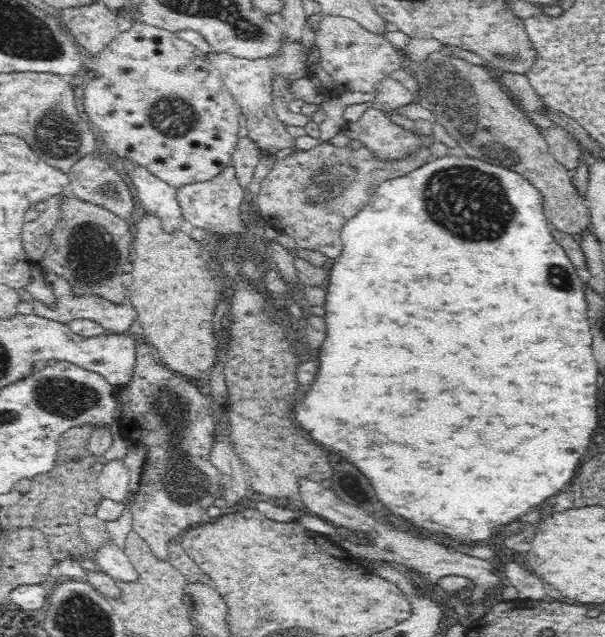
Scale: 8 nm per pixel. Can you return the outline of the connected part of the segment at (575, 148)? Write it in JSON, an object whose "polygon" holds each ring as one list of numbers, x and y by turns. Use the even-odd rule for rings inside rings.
{"polygon":[[554,126,541,132,548,150,568,170,575,169,582,162,582,146,565,128]]}

